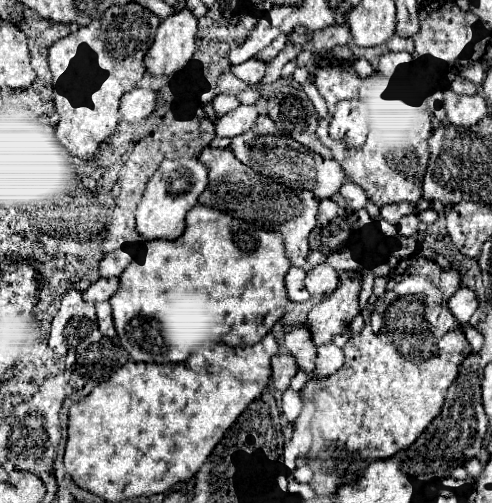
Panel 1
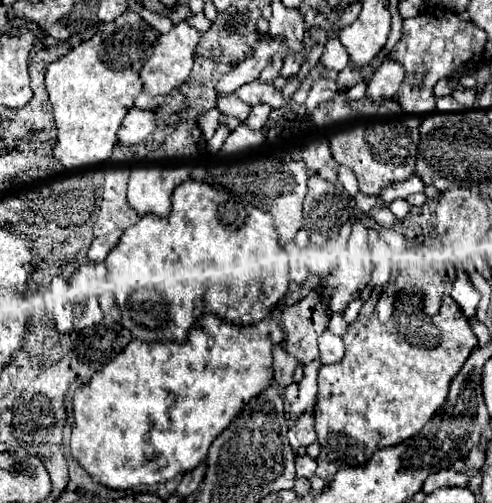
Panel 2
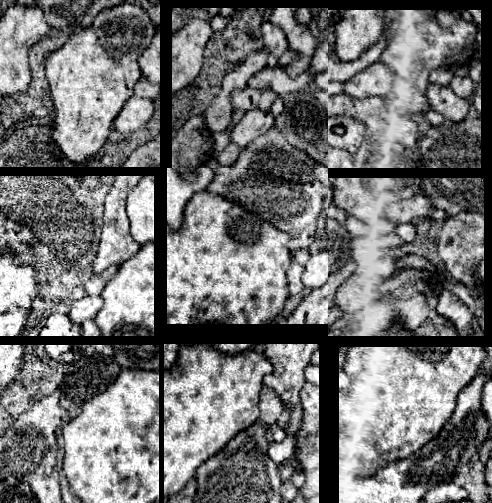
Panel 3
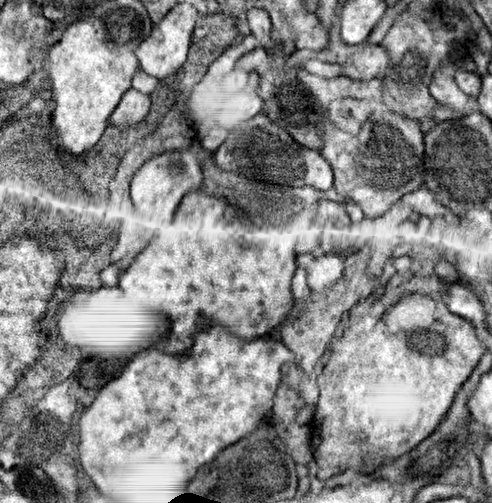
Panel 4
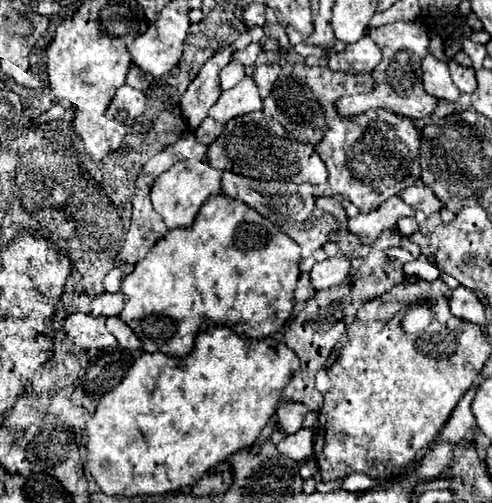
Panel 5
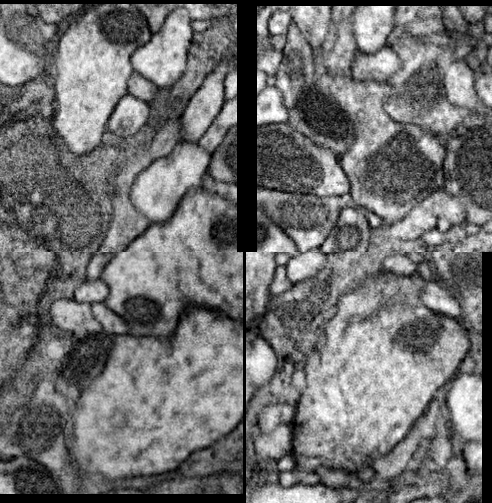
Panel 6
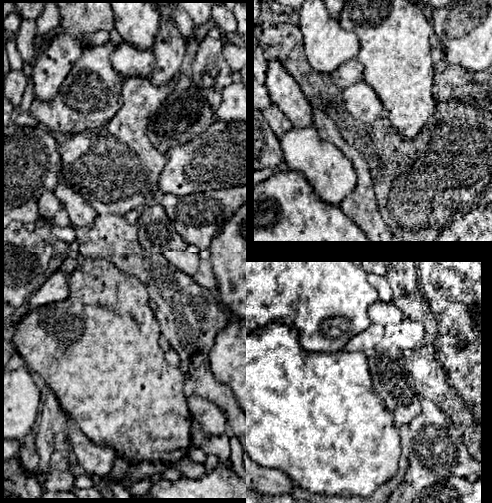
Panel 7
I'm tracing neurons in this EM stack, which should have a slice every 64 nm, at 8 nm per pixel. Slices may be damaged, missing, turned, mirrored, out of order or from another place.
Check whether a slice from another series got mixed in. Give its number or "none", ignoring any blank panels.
none

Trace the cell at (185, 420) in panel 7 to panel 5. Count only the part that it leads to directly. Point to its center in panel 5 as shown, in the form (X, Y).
(391, 394)

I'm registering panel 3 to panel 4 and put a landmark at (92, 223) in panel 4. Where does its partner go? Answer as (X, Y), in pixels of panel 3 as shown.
(72, 238)

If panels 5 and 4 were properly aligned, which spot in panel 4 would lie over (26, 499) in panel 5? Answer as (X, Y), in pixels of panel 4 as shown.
(21, 495)

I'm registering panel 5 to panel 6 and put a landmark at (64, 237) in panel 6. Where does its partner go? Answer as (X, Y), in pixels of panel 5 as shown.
(86, 239)

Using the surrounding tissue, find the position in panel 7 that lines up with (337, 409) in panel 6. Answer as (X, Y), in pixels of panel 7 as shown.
(148, 404)

